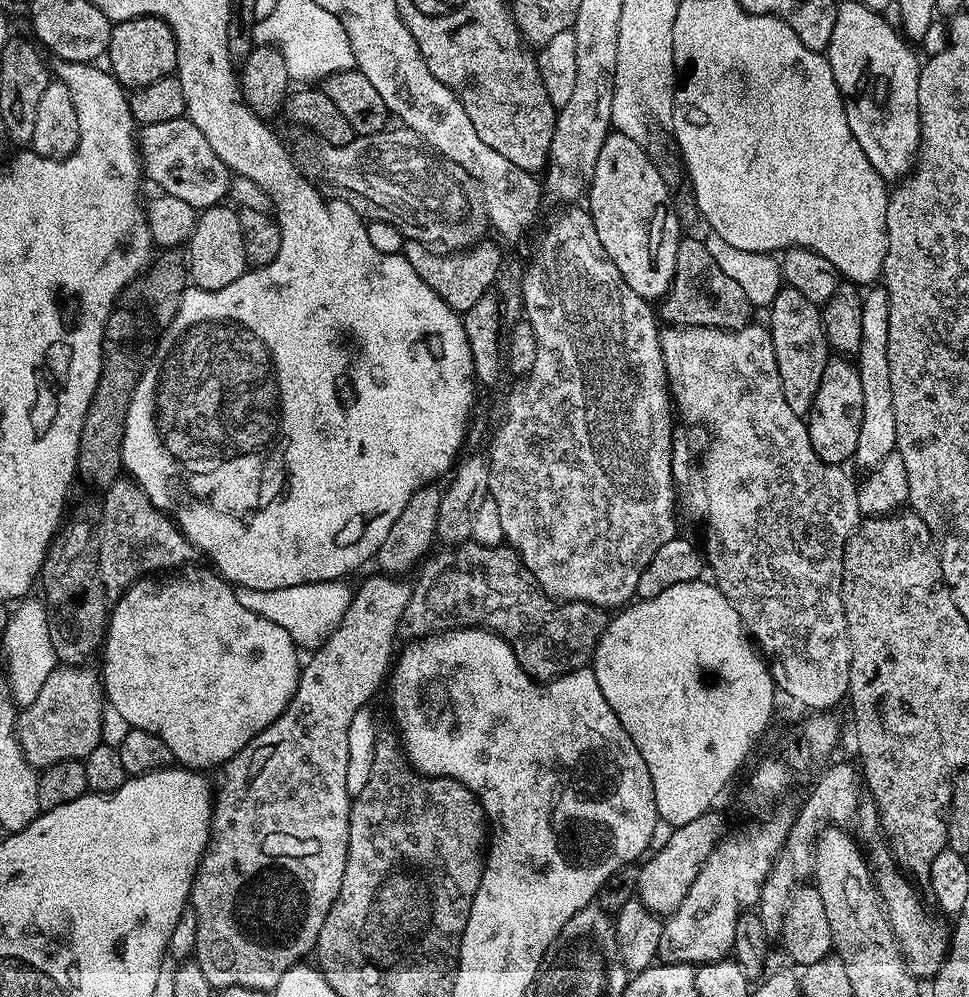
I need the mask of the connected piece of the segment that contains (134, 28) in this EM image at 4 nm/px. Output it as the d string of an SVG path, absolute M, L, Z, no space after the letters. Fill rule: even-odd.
M139 16L113 23L112 37L106 53L107 67L116 81L125 89L135 90L150 86L150 82L158 82L162 78L176 72L176 39L172 27L157 16Z

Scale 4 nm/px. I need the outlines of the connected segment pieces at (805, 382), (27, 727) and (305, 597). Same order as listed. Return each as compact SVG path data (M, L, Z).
M784 286L766 313L766 327L772 334L774 358L778 358L778 378L782 378L786 406L790 406L790 410L801 418L807 417L812 409L814 394L818 394L818 386L822 386L822 370L826 370L826 362L830 359L821 309L810 302L810 298L798 294L798 290Z
M57 666L38 698L17 715L16 737L33 768L43 770L63 760L83 760L101 744L106 697L102 676L92 666Z
M327 580L302 586L282 586L282 590L250 590L236 588L236 597L246 610L270 618L277 626L282 626L301 649L315 650L336 631L352 601L353 589L347 588L344 580Z

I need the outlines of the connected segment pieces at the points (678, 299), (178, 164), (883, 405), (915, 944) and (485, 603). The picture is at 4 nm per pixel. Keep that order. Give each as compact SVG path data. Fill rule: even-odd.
M681 239L672 285L658 304L659 319L668 326L733 329L748 325L753 319L752 313L754 307L747 300L745 291L714 262L703 239Z
M187 118L146 124L139 129L138 147L142 157L142 172L160 187L163 195L182 198L197 210L212 208L227 197L233 173L214 154L202 130Z
M872 286L863 293L864 305L862 306L862 346L854 363L858 368L858 378L862 378L862 431L858 434L858 446L854 457L854 464L861 470L876 468L882 458L886 458L896 451L896 435L898 422L894 422L894 394L890 391L890 362L886 354L886 346L890 338L890 306L888 295L882 286Z
M870 798L861 803L858 813L859 824L861 836L859 836L859 839L866 845L870 864L874 869L876 889L880 891L880 898L884 902L888 920L892 924L892 933L900 942L900 950L904 954L904 960L908 963L908 968L912 971L913 976L931 978L939 972L940 967L944 964L944 958L948 954L948 945L950 943L949 925L947 923L944 925L940 920L935 920L924 909L919 894L912 889L914 887L913 881L896 867L896 861L892 858L892 853L886 843L886 837L880 827L880 815L876 809L876 804Z
M465 542L455 546L444 546L439 550L441 552L437 556L435 554L429 555L419 565L418 571L415 573L415 576L417 576L412 584L410 602L406 602L406 610L402 614L398 629L399 635L405 641L411 642L413 640L419 640L422 636L430 636L438 632L451 632L454 628L486 628L489 632L497 632L500 636L504 637L508 645L514 650L514 654L522 666L522 670L526 670L526 674L531 676L532 679L541 682L557 680L559 676L565 676L567 672L572 672L576 668L583 668L591 661L594 650L596 649L596 643L600 641L600 636L604 632L606 623L605 609L595 608L593 604L587 604L586 602L574 602L573 600L561 602L553 600L551 596L547 596L542 590L542 586L538 586L534 574L530 574L530 570L526 570L526 566L522 562L520 555L508 547L507 543L495 544L494 546L482 546L475 542Z

